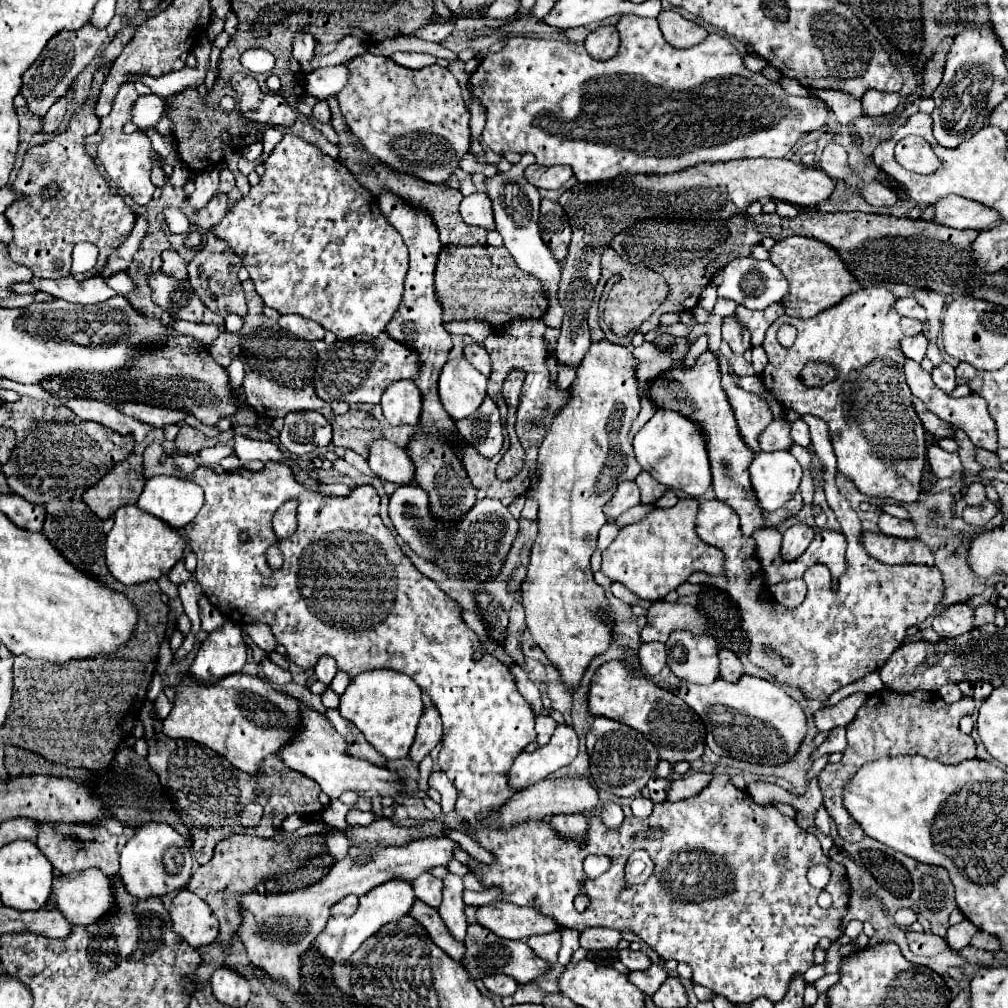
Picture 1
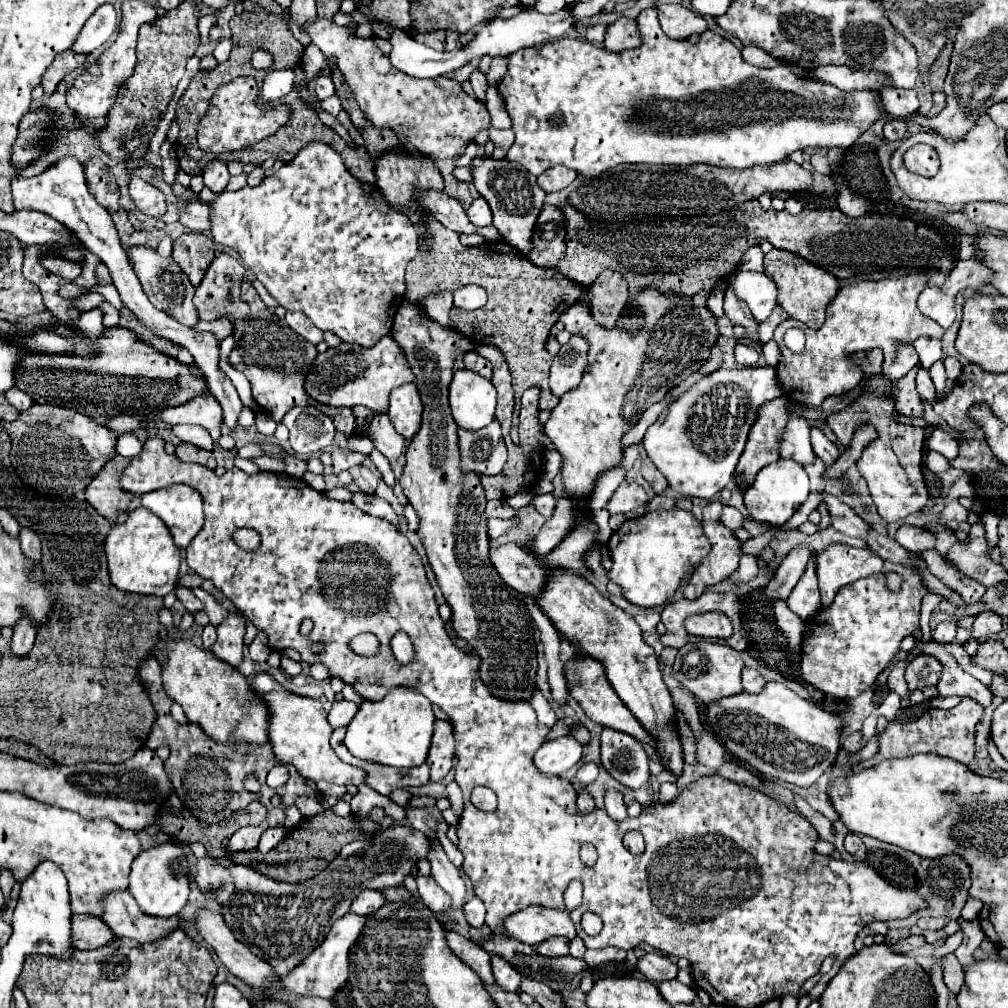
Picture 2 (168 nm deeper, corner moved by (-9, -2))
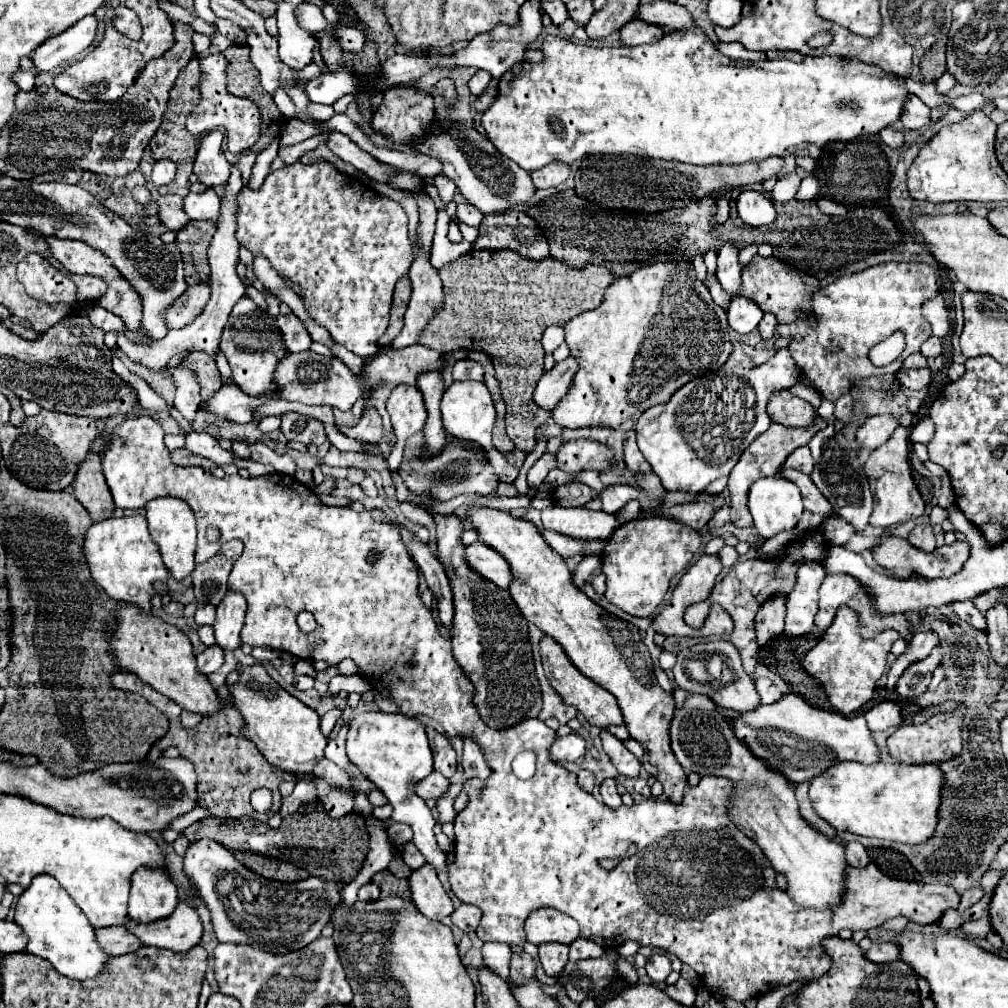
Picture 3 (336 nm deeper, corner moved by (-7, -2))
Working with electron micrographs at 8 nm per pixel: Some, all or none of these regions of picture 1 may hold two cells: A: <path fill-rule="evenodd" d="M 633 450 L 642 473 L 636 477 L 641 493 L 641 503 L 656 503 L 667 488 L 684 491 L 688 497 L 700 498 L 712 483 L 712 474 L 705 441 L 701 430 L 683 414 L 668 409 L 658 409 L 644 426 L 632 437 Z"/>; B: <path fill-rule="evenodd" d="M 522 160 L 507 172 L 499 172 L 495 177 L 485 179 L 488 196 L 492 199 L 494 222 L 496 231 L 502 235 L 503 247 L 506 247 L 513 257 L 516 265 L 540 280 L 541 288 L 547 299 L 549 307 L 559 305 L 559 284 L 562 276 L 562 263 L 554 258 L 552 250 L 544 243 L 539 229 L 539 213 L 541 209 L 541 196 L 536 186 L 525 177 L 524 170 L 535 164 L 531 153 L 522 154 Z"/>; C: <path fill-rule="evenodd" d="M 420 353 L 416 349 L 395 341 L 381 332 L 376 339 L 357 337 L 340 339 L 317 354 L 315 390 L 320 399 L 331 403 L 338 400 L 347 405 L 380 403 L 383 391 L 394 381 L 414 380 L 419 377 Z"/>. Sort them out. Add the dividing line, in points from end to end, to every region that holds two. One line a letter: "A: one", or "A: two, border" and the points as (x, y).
A: two, border (643, 471), (646, 470), (667, 487)
B: one
C: one

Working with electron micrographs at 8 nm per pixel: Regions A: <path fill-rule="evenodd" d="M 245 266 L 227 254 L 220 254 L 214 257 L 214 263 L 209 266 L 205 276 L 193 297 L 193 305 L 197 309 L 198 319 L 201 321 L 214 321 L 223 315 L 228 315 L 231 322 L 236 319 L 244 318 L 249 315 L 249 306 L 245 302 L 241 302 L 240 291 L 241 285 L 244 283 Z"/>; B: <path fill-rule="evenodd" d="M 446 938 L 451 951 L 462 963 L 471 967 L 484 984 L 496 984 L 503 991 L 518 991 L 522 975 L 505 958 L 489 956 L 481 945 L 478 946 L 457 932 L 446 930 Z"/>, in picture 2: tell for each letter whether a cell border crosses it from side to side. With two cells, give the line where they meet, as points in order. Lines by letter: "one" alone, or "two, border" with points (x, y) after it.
A: one
B: two, border (490, 955), (491, 971), (496, 983)

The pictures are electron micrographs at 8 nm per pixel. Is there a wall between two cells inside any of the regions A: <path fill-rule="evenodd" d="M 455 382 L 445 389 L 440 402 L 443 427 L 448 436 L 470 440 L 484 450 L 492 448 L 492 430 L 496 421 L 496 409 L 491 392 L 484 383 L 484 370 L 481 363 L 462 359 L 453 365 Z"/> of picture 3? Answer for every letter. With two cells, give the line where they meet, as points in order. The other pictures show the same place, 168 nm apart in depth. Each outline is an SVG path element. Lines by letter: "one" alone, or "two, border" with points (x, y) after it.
A: two, border (455, 381), (473, 379), (483, 382)

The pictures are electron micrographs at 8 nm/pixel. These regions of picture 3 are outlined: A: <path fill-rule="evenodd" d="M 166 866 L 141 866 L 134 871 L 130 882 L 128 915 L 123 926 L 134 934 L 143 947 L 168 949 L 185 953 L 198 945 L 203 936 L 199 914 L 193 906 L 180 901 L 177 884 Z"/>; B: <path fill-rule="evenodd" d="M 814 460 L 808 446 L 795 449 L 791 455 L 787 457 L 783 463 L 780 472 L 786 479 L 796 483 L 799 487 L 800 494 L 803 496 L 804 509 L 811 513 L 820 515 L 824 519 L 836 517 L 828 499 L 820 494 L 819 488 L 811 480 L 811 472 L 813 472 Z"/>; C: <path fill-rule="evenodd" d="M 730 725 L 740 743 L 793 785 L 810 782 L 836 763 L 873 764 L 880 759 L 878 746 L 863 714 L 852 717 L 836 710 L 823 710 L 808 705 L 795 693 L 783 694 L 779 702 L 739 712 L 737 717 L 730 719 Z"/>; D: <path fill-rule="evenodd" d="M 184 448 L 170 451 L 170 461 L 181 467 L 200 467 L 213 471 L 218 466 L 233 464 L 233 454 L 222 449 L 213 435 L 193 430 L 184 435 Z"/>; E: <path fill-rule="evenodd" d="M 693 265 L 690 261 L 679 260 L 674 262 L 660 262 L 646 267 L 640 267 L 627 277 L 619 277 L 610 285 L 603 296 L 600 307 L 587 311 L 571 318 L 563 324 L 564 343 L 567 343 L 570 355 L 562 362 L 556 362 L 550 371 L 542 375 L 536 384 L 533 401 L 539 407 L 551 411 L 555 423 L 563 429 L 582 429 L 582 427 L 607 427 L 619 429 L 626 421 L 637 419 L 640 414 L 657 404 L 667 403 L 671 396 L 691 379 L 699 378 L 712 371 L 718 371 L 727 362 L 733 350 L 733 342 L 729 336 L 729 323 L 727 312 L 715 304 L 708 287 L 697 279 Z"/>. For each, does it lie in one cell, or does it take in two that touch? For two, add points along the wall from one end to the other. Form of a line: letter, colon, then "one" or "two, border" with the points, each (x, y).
A: two, border (180, 901), (171, 914), (154, 921), (135, 921), (128, 915)
B: two, border (782, 468), (799, 470), (809, 476)
C: one
D: two, border (184, 448), (200, 454), (218, 465)
E: two, border (570, 355), (572, 354), (577, 359), (578, 369), (566, 393), (550, 410)

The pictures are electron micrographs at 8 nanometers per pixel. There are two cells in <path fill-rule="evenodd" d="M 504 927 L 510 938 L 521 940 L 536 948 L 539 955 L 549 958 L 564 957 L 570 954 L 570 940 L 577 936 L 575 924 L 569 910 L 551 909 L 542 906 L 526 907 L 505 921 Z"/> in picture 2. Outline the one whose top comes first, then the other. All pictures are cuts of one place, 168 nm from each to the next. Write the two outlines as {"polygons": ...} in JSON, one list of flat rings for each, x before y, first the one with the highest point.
{"polygons":[[[542,906,526,907,505,921,504,927,510,938,521,940,536,947,550,938,573,940,577,936,569,910]],[[560,937,546,939,544,943,537,945,535,948,537,953,543,955,543,957,564,957,570,954,570,939]]]}

